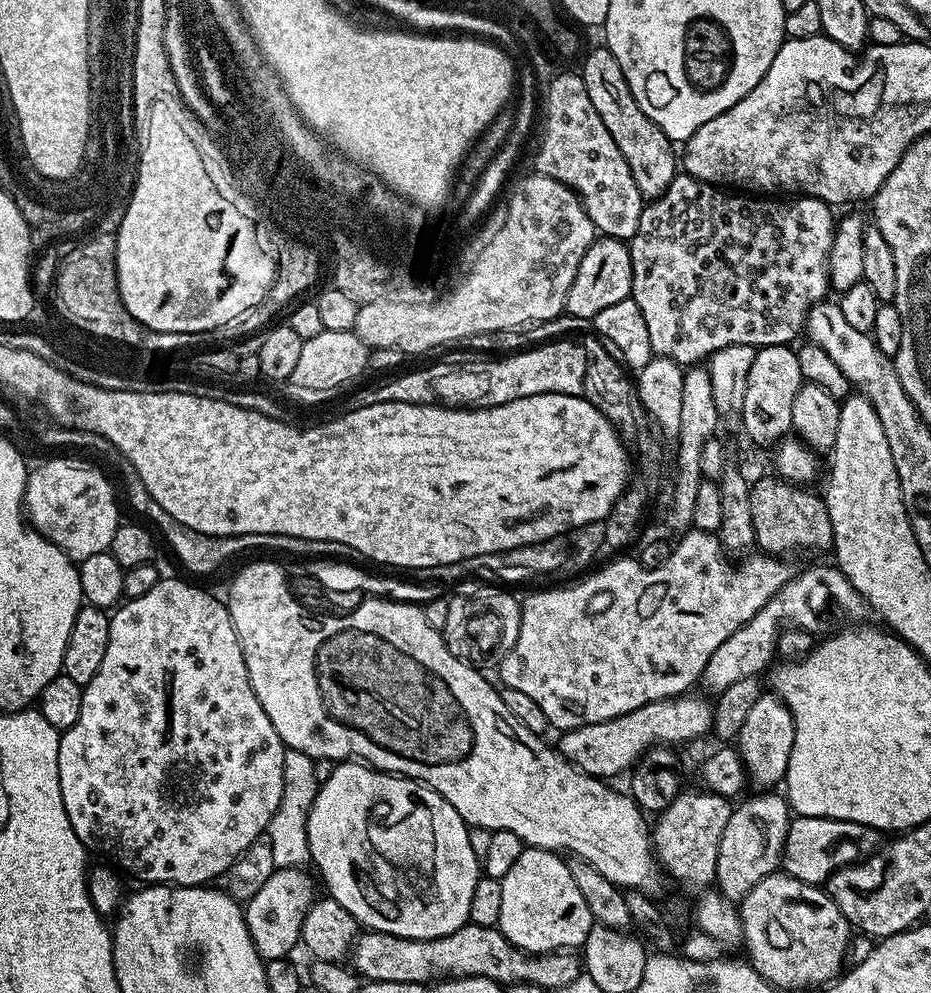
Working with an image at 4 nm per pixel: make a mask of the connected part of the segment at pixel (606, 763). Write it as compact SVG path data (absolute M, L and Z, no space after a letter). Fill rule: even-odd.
M681 694L671 696L669 700L655 700L638 710L630 710L630 714L622 714L606 722L561 731L558 751L575 768L581 768L591 776L612 778L608 776L624 771L627 773L656 745L679 746L712 732L713 701L707 695L692 695Z

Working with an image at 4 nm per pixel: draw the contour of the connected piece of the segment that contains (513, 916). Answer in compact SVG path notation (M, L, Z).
M525 847L518 862L500 879L502 914L499 930L524 952L559 952L579 949L593 926L590 906L582 899L574 878L570 878L568 860L550 848Z

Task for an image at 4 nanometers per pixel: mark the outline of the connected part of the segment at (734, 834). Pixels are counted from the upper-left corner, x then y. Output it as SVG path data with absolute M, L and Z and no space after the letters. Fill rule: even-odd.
M764 790L752 794L749 800L741 799L730 814L730 822L726 822L726 830L722 830L722 842L718 846L718 862L716 863L715 887L726 899L739 902L762 882L762 878L773 875L781 867L784 854L784 836L788 833L794 819L788 801L783 795L775 796L772 790Z

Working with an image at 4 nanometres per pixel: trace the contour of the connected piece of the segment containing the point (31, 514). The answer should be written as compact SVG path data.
M48 460L37 468L33 467L28 473L24 507L31 527L52 540L73 562L90 558L90 554L109 551L116 529L122 523L111 482L94 465L83 464L80 460Z

